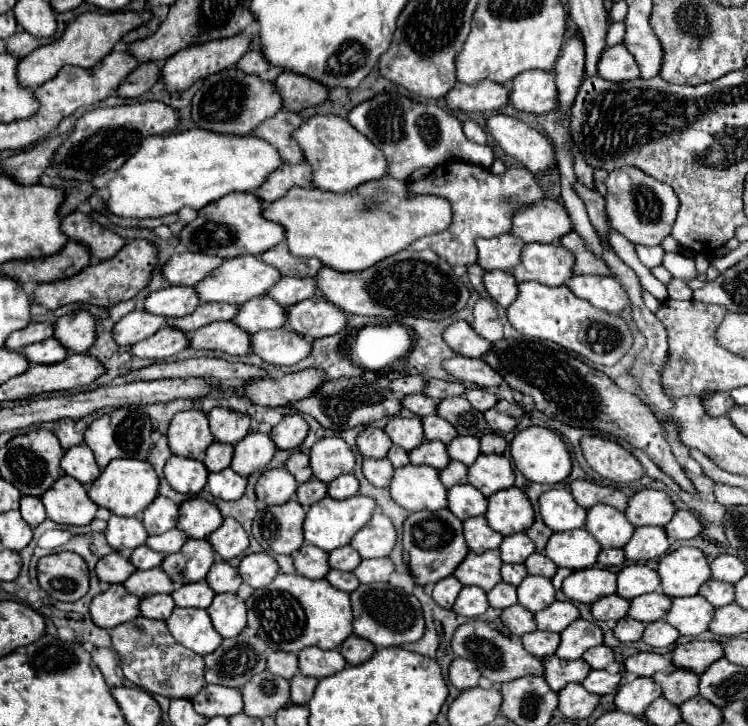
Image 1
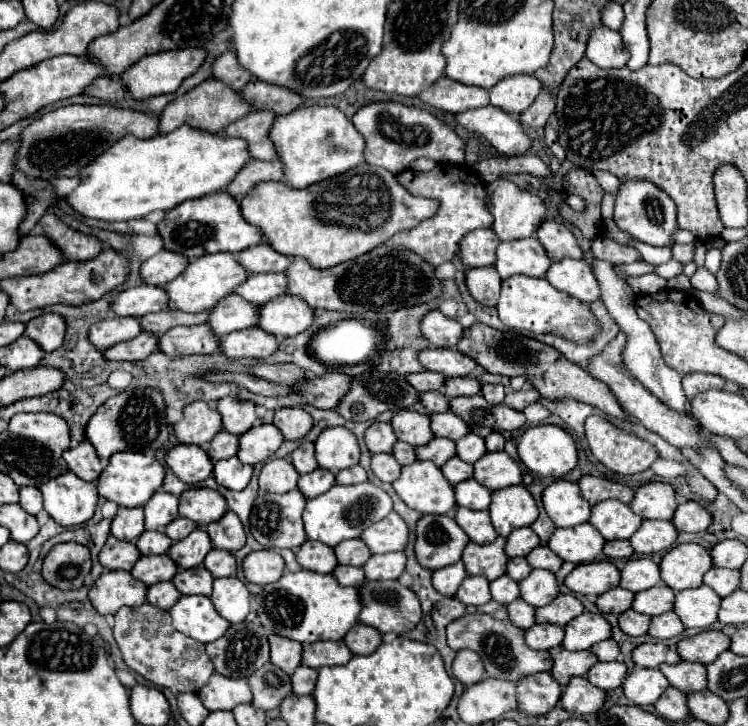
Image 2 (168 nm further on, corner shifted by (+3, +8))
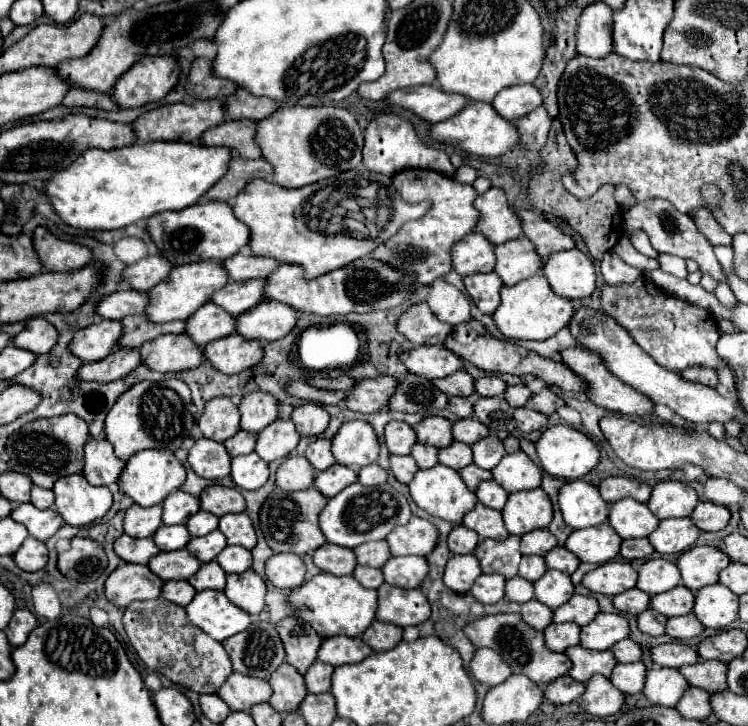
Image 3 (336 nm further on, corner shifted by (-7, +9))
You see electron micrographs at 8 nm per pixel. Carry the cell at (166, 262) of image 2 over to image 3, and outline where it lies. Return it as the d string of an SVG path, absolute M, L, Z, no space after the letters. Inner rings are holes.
M160 255L144 257L144 259L128 265L122 271L122 279L130 283L130 289L146 293L156 283L160 283L160 279L166 279L170 269L172 269L172 265L164 257L160 257Z

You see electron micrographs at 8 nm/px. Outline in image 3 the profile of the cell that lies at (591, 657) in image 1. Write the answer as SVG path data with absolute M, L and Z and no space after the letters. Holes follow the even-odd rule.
M622 639L620 643L616 643L616 647L612 647L612 653L616 655L618 663L634 663L642 657L640 645L632 639Z

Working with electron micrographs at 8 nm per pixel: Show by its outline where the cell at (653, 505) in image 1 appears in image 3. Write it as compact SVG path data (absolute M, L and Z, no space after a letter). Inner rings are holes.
M660 481L648 501L650 511L658 519L668 517L690 517L698 505L698 495L688 483L680 481Z

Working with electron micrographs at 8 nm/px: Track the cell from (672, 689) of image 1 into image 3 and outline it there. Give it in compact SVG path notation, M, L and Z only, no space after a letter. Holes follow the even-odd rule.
M700 661L694 665L680 667L680 673L692 687L706 689L708 693L718 693L726 689L728 665L724 661Z

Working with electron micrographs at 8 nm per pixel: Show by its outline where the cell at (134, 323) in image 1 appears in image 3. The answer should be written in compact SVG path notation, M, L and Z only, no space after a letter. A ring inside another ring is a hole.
M100 321L76 331L68 349L80 361L92 363L108 357L110 351L114 349L112 343L116 343L118 337L120 337L120 321Z

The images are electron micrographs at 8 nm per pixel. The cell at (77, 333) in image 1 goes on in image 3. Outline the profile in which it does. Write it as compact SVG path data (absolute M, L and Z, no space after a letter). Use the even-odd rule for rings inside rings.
M36 317L26 323L26 327L16 335L16 339L12 339L12 343L20 349L32 351L34 355L40 355L44 351L50 351L56 339L58 331L54 329L54 325L50 325L44 317Z

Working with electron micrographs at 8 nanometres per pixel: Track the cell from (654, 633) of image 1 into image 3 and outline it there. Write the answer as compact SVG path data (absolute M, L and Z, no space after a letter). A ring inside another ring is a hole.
M688 613L684 617L672 617L666 625L666 635L672 639L690 639L704 631L704 625L696 619L694 613Z

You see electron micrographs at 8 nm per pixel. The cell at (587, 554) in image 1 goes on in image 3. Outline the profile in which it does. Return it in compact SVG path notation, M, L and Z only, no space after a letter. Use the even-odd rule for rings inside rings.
M602 523L600 529L588 527L588 529L574 531L566 541L566 549L578 555L580 561L602 565L602 563L612 561L618 555L620 543L622 539L610 527L610 523Z

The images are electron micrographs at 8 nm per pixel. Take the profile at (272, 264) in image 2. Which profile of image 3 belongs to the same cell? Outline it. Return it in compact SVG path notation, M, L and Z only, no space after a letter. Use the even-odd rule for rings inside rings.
M238 253L222 261L224 271L232 281L248 281L248 279L264 279L268 271L274 271L280 263L274 259L252 259L248 253Z

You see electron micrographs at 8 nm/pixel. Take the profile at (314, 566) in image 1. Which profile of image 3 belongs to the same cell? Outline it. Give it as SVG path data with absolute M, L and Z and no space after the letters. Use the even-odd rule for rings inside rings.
M324 543L320 549L314 551L314 565L332 575L352 575L356 563L354 551L348 551L346 547L336 547L332 543Z

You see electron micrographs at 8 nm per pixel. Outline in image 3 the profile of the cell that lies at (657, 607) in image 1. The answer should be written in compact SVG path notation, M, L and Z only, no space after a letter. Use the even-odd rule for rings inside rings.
M678 585L668 593L660 593L654 595L650 601L650 607L656 609L658 613L666 615L666 617L680 617L680 615L688 615L694 607L694 593L684 587Z

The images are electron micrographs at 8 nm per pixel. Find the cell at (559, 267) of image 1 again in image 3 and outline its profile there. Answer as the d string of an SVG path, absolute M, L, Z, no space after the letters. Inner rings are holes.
M512 239L502 245L496 245L496 267L494 273L502 279L504 285L516 285L528 275L536 275L540 271L540 263L544 263L532 243L528 239Z

